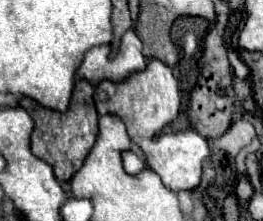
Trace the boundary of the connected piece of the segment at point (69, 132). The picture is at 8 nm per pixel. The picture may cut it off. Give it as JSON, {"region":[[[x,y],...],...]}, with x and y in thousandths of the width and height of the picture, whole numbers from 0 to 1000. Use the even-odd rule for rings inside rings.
{"region":[[[300,357],[293,367],[293,475],[270,484],[247,511],[224,502],[194,502],[163,475],[148,475],[141,457],[87,439],[72,466],[95,502],[118,502],[118,529],[133,538],[133,584],[125,584],[125,620],[118,620],[118,683],[194,738],[194,756],[209,765],[209,801],[240,828],[255,828],[278,783],[316,747],[331,692],[346,683],[361,629],[369,629],[369,493],[354,466],[354,394],[338,367]]]}

